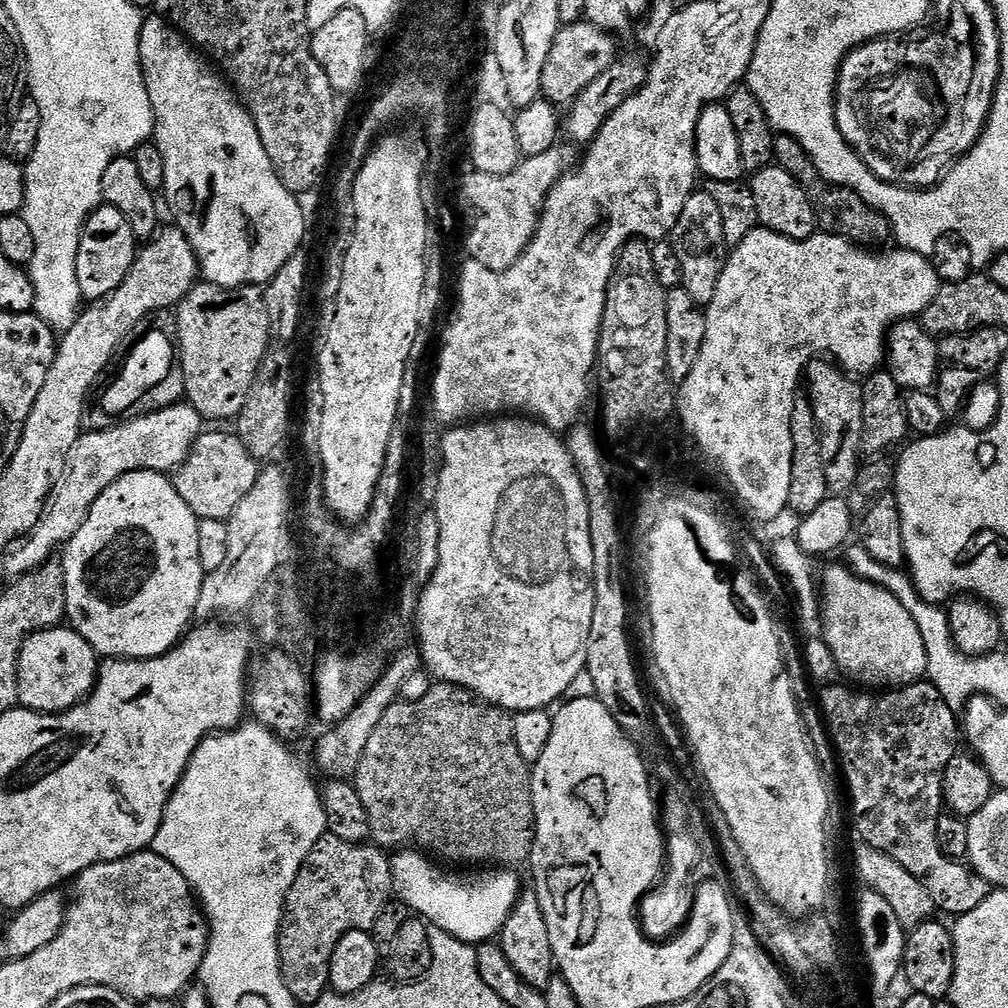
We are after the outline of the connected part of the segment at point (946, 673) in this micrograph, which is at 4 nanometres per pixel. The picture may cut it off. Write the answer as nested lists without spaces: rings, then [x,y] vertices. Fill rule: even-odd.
[[[888,572],[884,575],[886,575],[884,579],[879,579],[879,586],[896,597],[902,607],[912,616],[912,620],[916,622],[916,626],[920,630],[926,650],[927,672],[925,677],[927,681],[935,686],[952,712],[959,713],[969,699],[984,696],[984,688],[968,688],[968,684],[964,684],[964,672],[968,672],[968,668],[984,668],[984,664],[988,664],[988,660],[996,660],[996,651],[982,656],[966,655],[953,642],[949,626],[949,613],[945,607],[922,599],[909,573]]]

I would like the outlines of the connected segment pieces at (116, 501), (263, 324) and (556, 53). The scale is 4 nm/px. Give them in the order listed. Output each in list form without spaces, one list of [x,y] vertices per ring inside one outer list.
[[[128,472],[118,477],[102,495],[87,509],[82,526],[74,533],[72,539],[63,545],[64,589],[66,590],[66,616],[77,634],[86,638],[86,642],[101,657],[127,658],[129,660],[153,660],[155,656],[164,656],[180,643],[193,623],[200,591],[204,585],[206,567],[200,561],[200,527],[201,521],[190,505],[181,498],[175,483],[162,472]]]
[[[197,283],[175,309],[174,332],[180,345],[184,391],[192,407],[205,418],[213,416],[216,420],[224,420],[227,416],[239,417],[260,372],[260,364],[270,351],[268,339],[273,339],[274,336],[274,323],[267,312],[264,288],[245,286],[229,290],[220,288],[217,284]]]
[[[584,18],[575,24],[563,25],[556,33],[545,69],[542,70],[540,90],[543,99],[551,100],[557,106],[567,105],[575,99],[601,73],[601,69],[613,61],[618,53],[616,42],[615,35],[604,32]]]

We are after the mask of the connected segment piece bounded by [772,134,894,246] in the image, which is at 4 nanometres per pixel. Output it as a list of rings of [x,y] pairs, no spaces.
[[[783,134],[777,135],[772,142],[772,154],[779,167],[787,168],[801,184],[804,185],[812,207],[816,209],[816,218],[819,227],[825,233],[833,236],[843,236],[861,246],[884,246],[894,229],[891,220],[883,212],[872,207],[871,203],[861,193],[851,188],[842,188],[829,184],[816,170],[807,152],[797,146],[792,137]]]

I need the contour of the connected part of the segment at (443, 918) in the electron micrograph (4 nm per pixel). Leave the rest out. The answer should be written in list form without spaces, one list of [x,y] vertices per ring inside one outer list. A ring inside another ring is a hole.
[[[400,850],[391,857],[392,882],[399,899],[403,900],[417,917],[423,918],[429,925],[435,926],[441,932],[448,932],[465,942],[488,940],[491,936],[493,939],[514,910],[520,896],[522,880],[516,873],[519,871],[508,866],[500,866],[495,870],[485,871],[488,873],[482,876],[447,876],[442,869],[435,868],[431,862],[433,863],[420,850]]]

